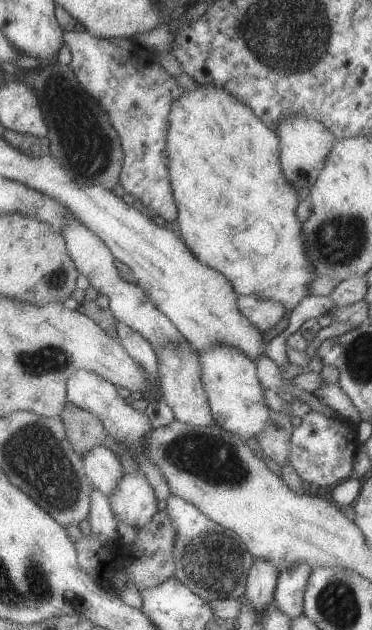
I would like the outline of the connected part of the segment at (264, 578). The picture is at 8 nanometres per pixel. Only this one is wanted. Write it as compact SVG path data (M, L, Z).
M255 560L247 574L247 588L245 588L245 600L255 612L263 612L273 604L275 598L275 586L277 586L277 570L267 560Z

